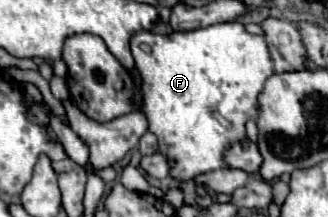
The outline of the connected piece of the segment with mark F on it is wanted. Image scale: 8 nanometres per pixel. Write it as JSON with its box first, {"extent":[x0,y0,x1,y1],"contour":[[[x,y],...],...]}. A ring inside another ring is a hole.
{"extent":[130,22,274,180],"contour":[[[220,22],[200,30],[172,34],[142,30],[132,34],[130,50],[142,76],[142,112],[148,118],[150,132],[158,136],[158,150],[168,154],[168,158],[176,158],[176,170],[172,170],[172,176],[176,180],[192,180],[200,172],[224,168],[224,148],[246,138],[244,124],[248,118],[256,118],[256,96],[268,74],[274,72],[264,36],[248,34],[238,22]]]}

